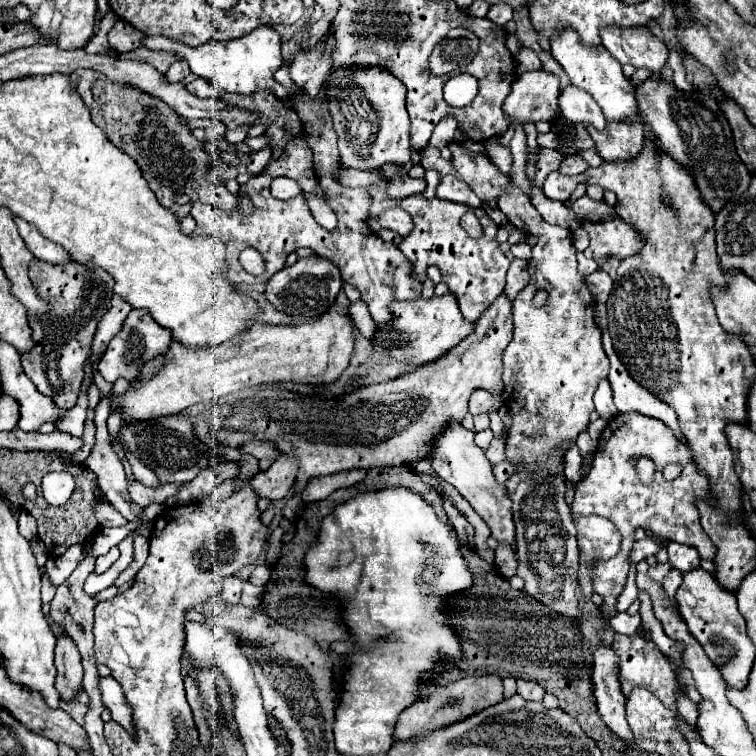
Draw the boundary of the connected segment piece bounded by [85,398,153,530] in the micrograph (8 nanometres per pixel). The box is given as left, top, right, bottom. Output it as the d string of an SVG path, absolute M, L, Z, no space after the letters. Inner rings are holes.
M102 399L95 409L95 446L93 446L91 454L89 454L89 458L85 460L85 466L87 466L87 468L91 468L91 472L95 472L95 474L97 474L99 488L101 488L103 496L107 498L107 502L109 502L109 504L111 504L111 506L113 506L113 508L115 508L123 518L127 518L129 522L137 522L137 530L141 530L141 528L151 528L151 524L153 524L153 522L151 522L151 520L141 518L141 516L143 516L143 512L145 512L145 508L143 508L143 506L139 506L139 504L135 504L135 502L131 502L129 492L127 492L129 482L127 482L127 476L125 476L123 464L121 464L121 460L117 458L117 454L113 452L113 448L111 448L111 440L109 440L109 432L107 432L106 424L107 419L111 414L110 401L110 399Z

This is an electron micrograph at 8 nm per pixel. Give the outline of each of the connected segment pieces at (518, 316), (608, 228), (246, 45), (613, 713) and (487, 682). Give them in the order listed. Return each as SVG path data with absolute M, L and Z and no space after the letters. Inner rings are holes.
M511 182L511 196L503 196L499 202L499 210L509 218L509 222L517 228L523 228L529 234L539 236L539 242L533 246L533 256L529 260L529 284L517 294L513 300L513 340L503 354L503 384L505 384L505 404L513 416L513 428L509 430L507 442L507 458L515 464L525 466L525 478L521 482L521 472L511 476L507 482L507 494L513 502L513 518L515 518L515 546L517 546L517 576L525 580L525 592L535 600L543 602L551 610L575 618L579 612L577 600L577 568L579 568L579 548L575 526L571 520L571 508L565 504L565 476L563 476L563 460L561 450L567 450L575 444L575 438L587 430L589 414L595 410L593 394L603 378L609 372L609 360L603 350L601 330L595 324L593 296L585 284L585 278L577 272L573 234L561 226L547 224L529 198ZM545 288L549 292L549 300L543 308L533 306L535 290Z
M621 218L615 220L601 220L601 222L585 222L585 230L589 232L593 256L615 256L619 260L639 252L645 244L643 236L631 228L631 224L623 222Z
M259 26L259 28L255 28L255 32L251 32L247 36L241 36L239 40L231 40L231 42L213 40L211 44L203 44L195 50L164 36L147 36L144 38L142 46L153 50L175 52L179 58L189 62L191 72L195 76L201 76L201 78L213 82L217 88L221 88L225 92L251 94L251 92L257 92L257 90L273 90L275 94L279 94L279 98L289 96L289 90L279 86L273 78L277 68L283 64L281 36L273 26Z
M599 646L595 652L595 668L593 668L593 686L595 686L595 700L597 710L603 722L611 728L615 736L619 736L627 746L637 746L633 732L625 720L625 696L619 688L617 680L619 660L607 646Z
M481 674L481 676L465 676L461 680L457 680L451 686L439 688L435 694L415 702L413 706L409 706L407 710L401 712L397 726L395 726L395 734L393 738L397 740L407 740L411 736L421 736L429 730L441 728L445 724L453 724L457 720L463 720L475 712L481 712L489 706L493 706L495 702L503 700L503 680L497 674Z

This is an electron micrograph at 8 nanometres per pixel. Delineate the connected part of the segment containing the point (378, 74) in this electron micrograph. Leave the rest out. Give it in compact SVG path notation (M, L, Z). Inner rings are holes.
M357 68L343 72L339 80L331 80L331 92L327 96L331 98L333 126L339 134L339 152L345 168L373 170L373 166L405 164L411 160L405 94L405 86L381 68Z

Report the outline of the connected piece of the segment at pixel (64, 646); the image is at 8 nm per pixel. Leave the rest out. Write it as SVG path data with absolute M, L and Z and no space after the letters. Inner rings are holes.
M69 636L57 638L55 668L57 668L57 680L55 680L57 692L61 694L61 698L73 700L75 692L79 688L83 688L81 686L83 666L81 666L81 656L79 656L79 652Z

